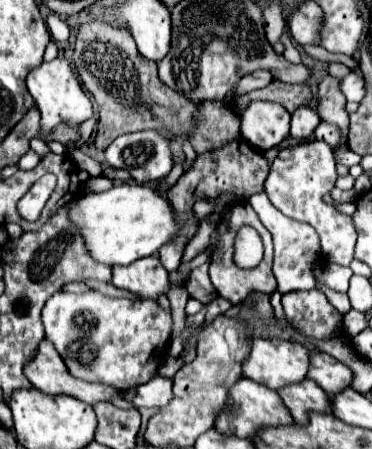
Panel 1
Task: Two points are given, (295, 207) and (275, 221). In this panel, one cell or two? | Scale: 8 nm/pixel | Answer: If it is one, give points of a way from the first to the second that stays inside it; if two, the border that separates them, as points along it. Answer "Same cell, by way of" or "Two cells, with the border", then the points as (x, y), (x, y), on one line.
Two cells, with the border (264, 191), (266, 191), (270, 202), (284, 216), (298, 222), (305, 222), (314, 228), (321, 242), (322, 260)

